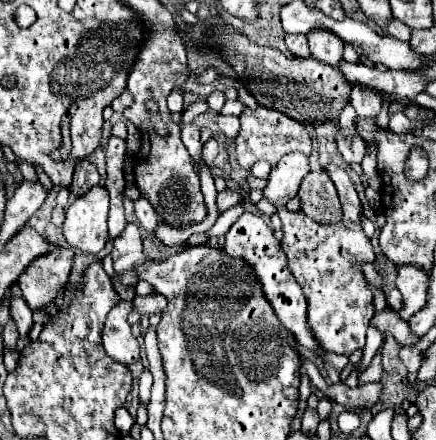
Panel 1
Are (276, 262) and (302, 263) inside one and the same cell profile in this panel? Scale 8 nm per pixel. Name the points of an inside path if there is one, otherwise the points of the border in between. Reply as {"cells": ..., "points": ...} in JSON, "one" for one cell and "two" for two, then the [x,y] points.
{"cells":"two","points":[[281,242],[282,250],[287,258],[288,268],[304,291],[307,302],[307,323],[313,332],[314,338],[318,341]]}

